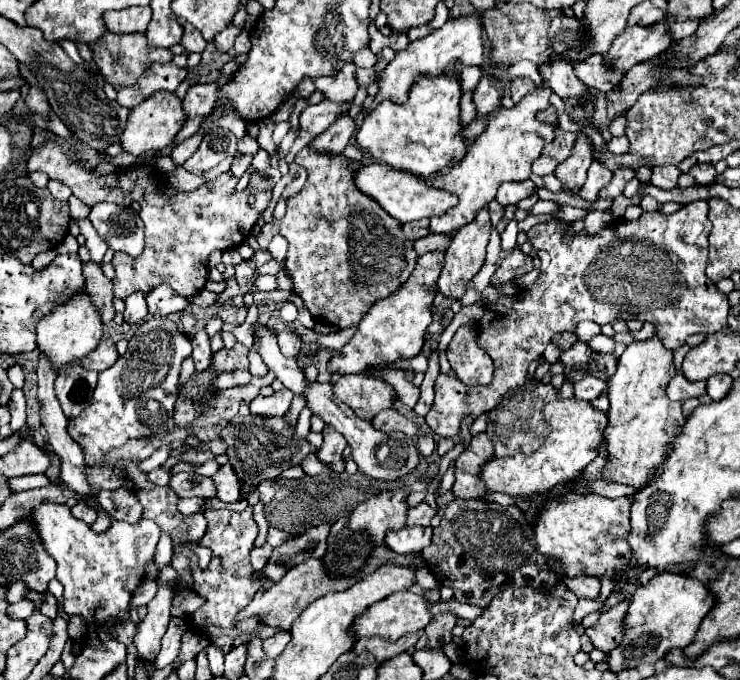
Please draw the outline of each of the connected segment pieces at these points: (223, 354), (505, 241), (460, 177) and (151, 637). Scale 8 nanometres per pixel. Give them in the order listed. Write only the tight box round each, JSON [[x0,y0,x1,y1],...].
[[212,344,248,372],[501,219,518,251],[430,84,554,234],[134,586,174,662]]

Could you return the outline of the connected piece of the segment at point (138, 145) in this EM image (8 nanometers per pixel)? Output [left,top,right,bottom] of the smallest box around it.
[120,92,186,156]

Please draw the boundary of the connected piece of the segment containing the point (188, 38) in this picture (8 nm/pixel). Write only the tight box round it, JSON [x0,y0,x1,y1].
[182,24,206,52]

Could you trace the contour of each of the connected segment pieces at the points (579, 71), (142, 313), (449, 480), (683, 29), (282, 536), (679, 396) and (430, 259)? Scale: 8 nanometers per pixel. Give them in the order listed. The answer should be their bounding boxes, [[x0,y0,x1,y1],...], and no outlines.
[[574,54,624,92],[124,292,148,324],[436,462,455,497],[670,20,700,38],[268,528,292,548],[668,374,706,402],[328,250,445,374]]

